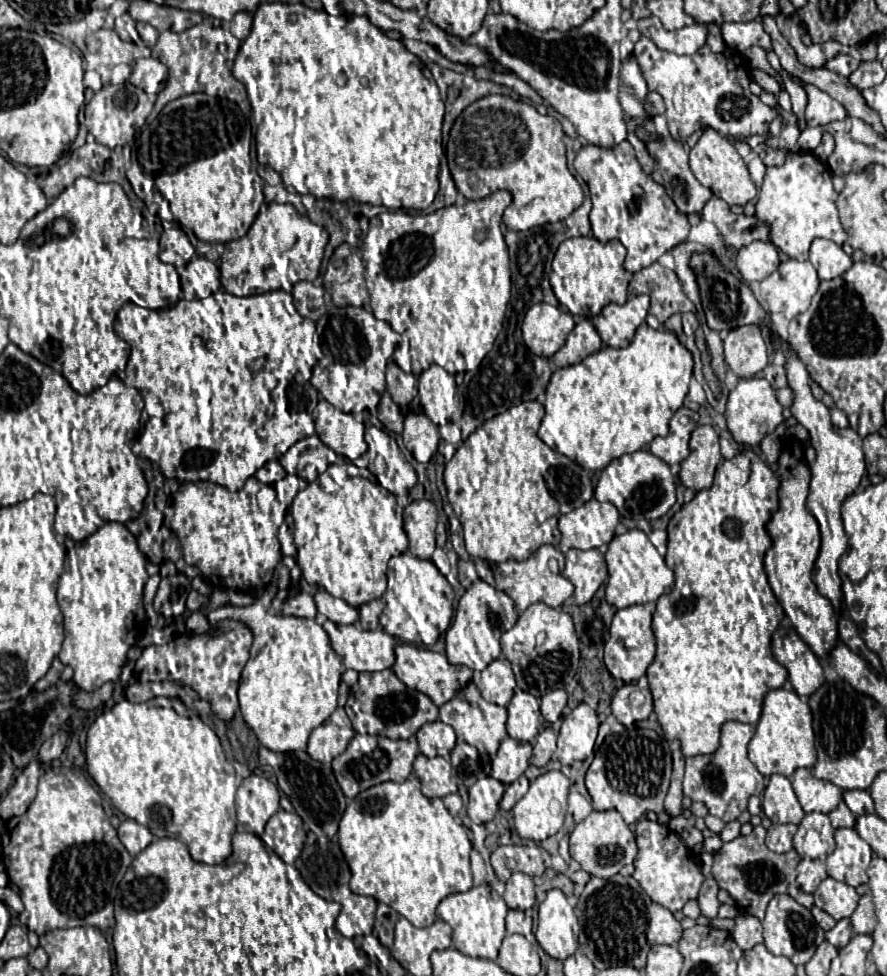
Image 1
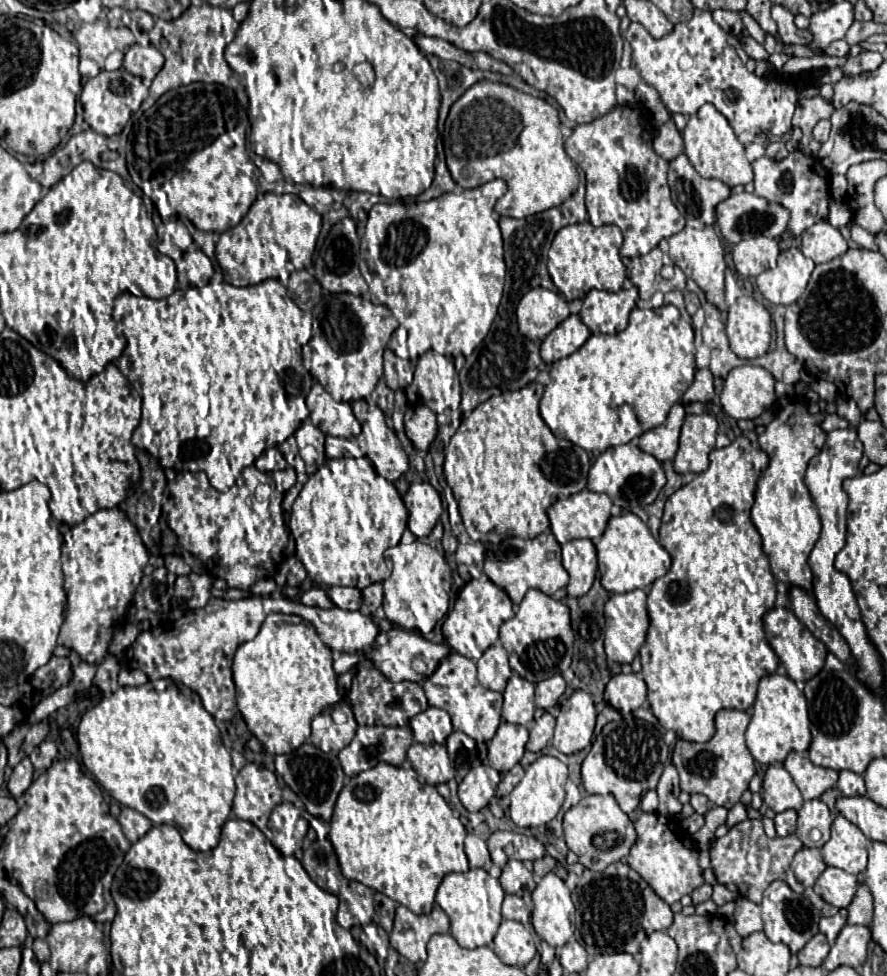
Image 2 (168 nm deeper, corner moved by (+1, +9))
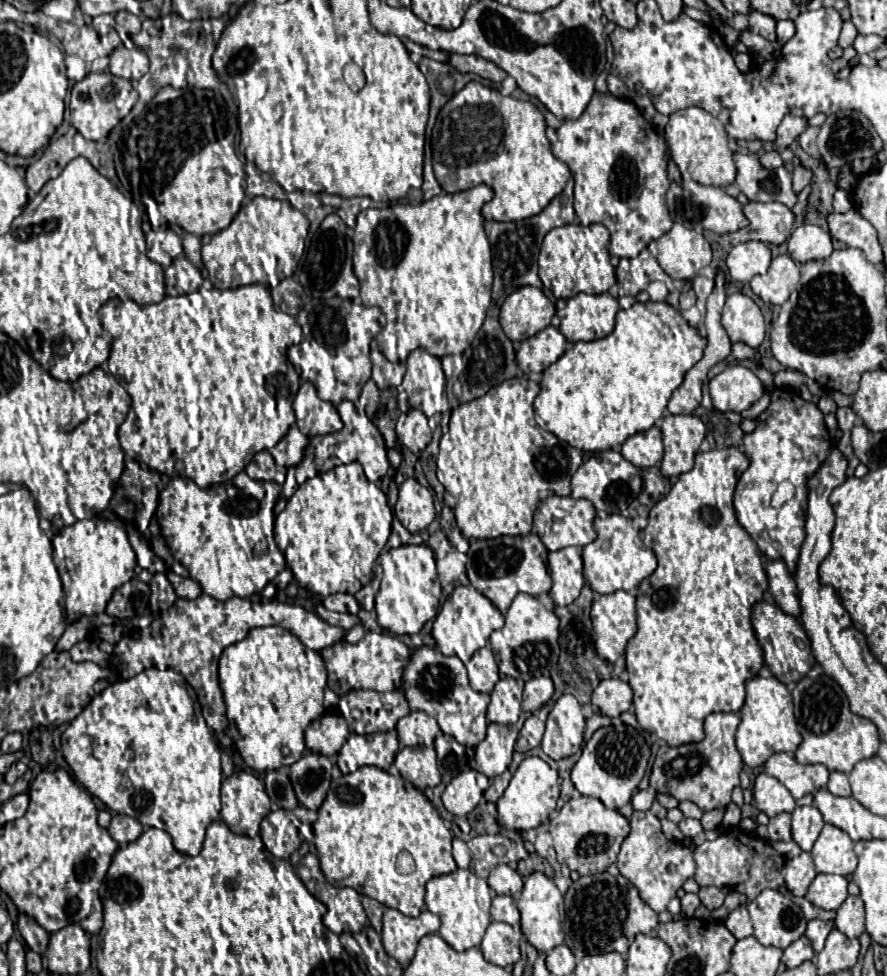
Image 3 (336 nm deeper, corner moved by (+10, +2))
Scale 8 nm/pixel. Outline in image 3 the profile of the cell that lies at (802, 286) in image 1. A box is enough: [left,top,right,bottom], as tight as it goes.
[750,256,800,306]

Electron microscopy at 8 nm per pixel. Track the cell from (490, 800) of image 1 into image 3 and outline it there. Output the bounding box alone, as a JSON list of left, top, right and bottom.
[442,770,490,816]

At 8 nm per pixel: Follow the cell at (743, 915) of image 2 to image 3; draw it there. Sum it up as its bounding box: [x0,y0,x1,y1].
[726,906,752,940]

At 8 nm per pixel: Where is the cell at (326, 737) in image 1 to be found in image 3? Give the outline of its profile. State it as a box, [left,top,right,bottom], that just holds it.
[304,714,350,756]

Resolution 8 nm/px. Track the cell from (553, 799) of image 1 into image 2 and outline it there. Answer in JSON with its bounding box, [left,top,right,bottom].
[509,755,567,827]

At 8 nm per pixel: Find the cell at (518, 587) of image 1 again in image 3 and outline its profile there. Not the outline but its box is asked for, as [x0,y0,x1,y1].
[466,534,552,614]

